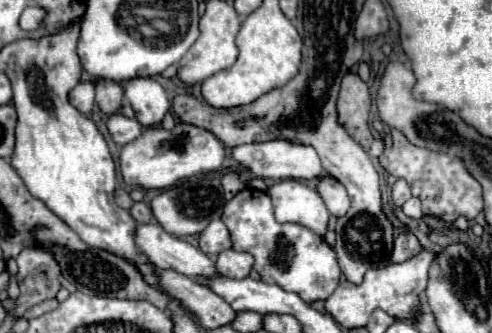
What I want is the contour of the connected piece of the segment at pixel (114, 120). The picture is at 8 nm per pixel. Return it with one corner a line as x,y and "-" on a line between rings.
112,114
108,118
106,126
108,126
108,132
110,132
112,140
116,144
120,144
120,146
136,140
142,134
142,126
136,120
130,120
130,118
122,116
122,114

